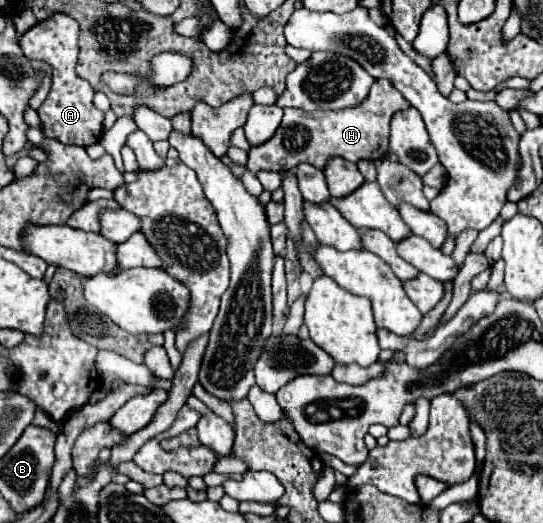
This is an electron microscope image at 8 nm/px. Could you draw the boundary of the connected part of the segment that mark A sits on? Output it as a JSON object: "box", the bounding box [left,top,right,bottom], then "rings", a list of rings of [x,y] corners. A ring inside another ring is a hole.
{"box":[20,16,104,146],"rings":[[[52,16],[44,22],[38,22],[28,32],[20,36],[22,54],[28,58],[44,60],[52,66],[52,88],[44,104],[36,110],[42,122],[42,132],[46,138],[56,138],[62,144],[72,146],[92,146],[102,136],[104,114],[94,108],[94,88],[76,76],[76,60],[78,60],[78,24],[70,16]]]}

